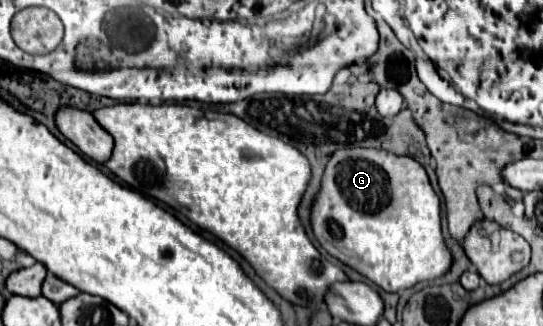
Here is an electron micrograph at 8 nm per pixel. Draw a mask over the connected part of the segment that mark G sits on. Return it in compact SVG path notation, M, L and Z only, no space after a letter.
M373 148L337 150L323 174L321 192L311 212L313 234L319 244L337 260L351 266L367 280L385 292L413 288L419 282L429 282L445 276L451 270L453 256L445 244L441 230L441 202L429 184L425 168L409 156L395 156Z

